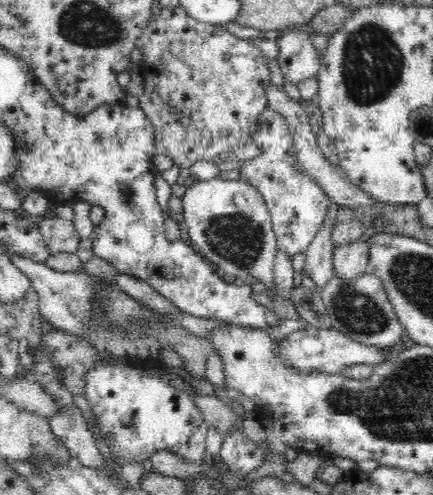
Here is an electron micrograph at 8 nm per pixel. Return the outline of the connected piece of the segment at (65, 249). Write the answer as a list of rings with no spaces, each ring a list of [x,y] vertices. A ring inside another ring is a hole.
[[[44,216],[37,221],[40,234],[44,237],[49,254],[75,253],[80,244],[80,235],[72,219],[64,220],[56,216]]]

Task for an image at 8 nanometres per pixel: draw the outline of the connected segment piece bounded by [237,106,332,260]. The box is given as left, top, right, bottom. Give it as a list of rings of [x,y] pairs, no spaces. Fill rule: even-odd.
[[[266,106],[250,127],[252,130],[248,134],[248,142],[260,145],[261,152],[254,159],[244,161],[237,169],[240,171],[239,180],[256,188],[264,197],[276,237],[276,250],[284,251],[292,260],[297,254],[306,252],[318,231],[322,230],[332,208],[332,199],[318,182],[298,167],[294,137],[282,114]]]

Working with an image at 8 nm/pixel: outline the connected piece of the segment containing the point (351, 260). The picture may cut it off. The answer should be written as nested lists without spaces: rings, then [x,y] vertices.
[[[365,237],[339,246],[333,252],[334,276],[341,280],[356,280],[362,276],[368,264],[368,245]]]

